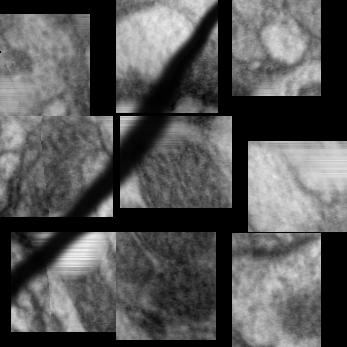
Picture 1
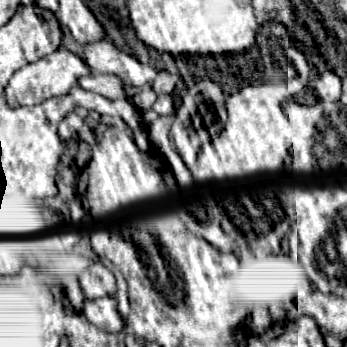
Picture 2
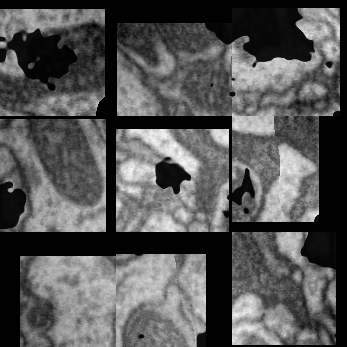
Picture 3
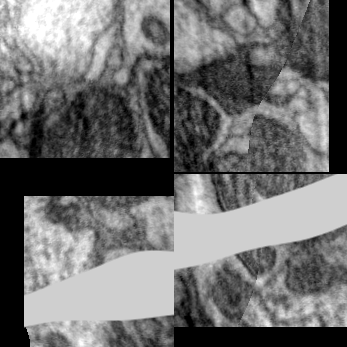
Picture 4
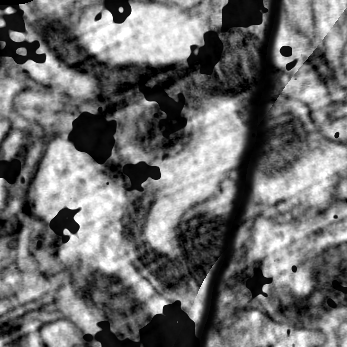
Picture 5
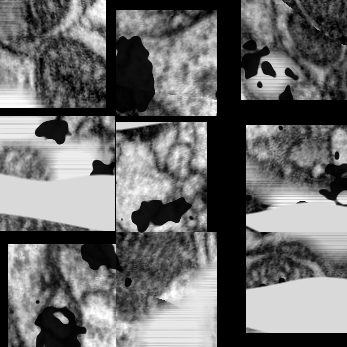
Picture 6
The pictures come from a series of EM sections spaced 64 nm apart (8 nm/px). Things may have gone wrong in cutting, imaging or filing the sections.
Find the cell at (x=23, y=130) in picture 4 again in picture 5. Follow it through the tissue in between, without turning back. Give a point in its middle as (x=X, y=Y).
(x=9, y=150)

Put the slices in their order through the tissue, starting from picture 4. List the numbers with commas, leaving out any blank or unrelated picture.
4, 6, 1, 3, 5, 2

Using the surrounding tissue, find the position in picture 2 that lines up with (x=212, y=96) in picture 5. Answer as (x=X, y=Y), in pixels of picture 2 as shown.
(x=257, y=88)

